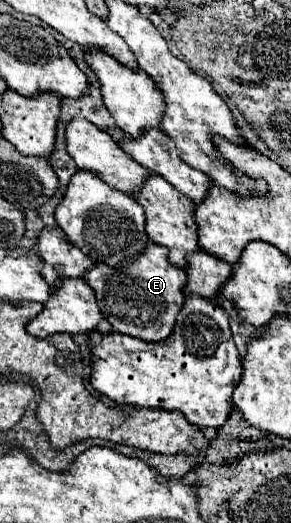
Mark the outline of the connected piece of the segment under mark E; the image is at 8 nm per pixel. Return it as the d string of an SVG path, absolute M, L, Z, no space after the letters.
M148 245L146 251L140 253L138 257L134 257L126 267L110 269L104 263L96 263L92 271L86 271L84 281L94 289L96 299L98 299L98 307L114 331L144 339L144 341L164 341L174 331L176 315L180 313L180 309L184 305L184 293L182 291L186 287L186 271L174 267L168 261L168 253L170 251L166 251L166 247Z

